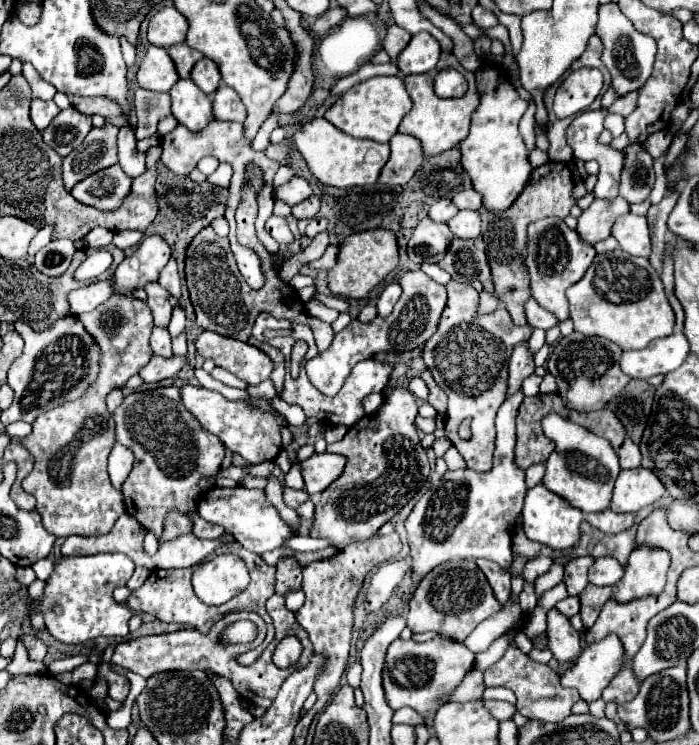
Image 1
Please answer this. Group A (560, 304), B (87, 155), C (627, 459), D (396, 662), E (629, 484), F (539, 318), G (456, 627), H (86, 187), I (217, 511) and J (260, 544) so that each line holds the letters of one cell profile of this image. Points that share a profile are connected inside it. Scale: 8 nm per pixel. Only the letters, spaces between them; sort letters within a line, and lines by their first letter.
A
B
C
D
E
F
G
H
I J

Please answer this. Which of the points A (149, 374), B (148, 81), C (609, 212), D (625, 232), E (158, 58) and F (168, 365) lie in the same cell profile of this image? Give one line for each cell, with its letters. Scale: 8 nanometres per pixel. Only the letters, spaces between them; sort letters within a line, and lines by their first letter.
A F
B E
C
D

